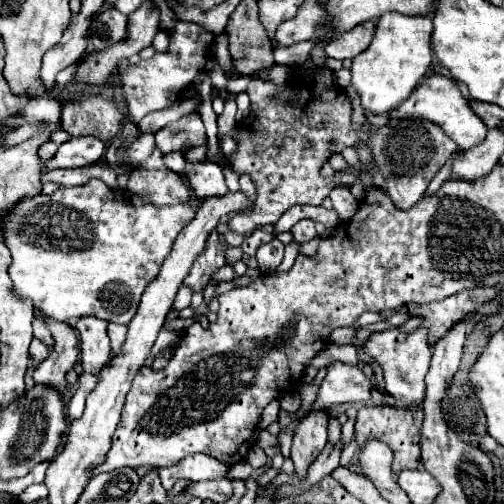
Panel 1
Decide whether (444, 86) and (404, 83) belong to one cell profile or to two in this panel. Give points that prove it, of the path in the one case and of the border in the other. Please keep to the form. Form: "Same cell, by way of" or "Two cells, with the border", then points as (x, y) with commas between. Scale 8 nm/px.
Two cells, with the border (391, 112), (408, 100), (412, 91), (419, 85), (425, 74), (430, 71)

